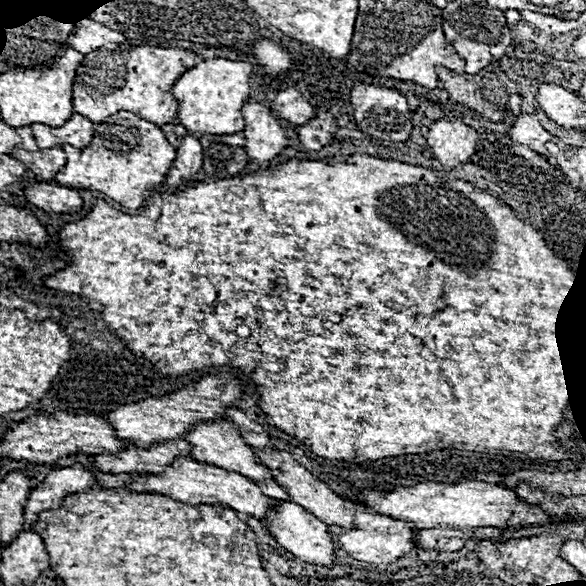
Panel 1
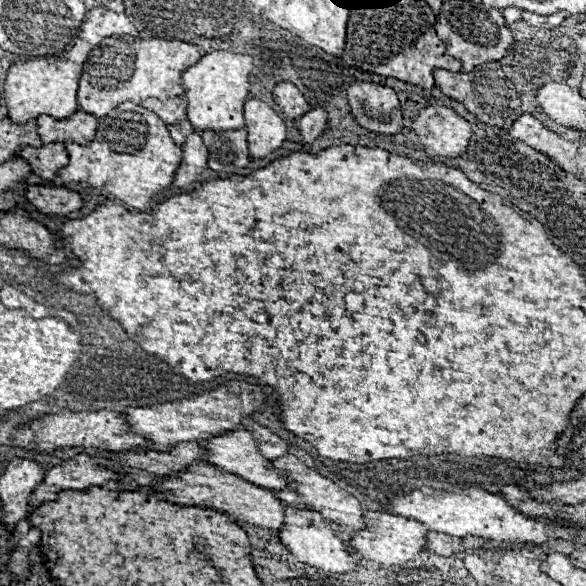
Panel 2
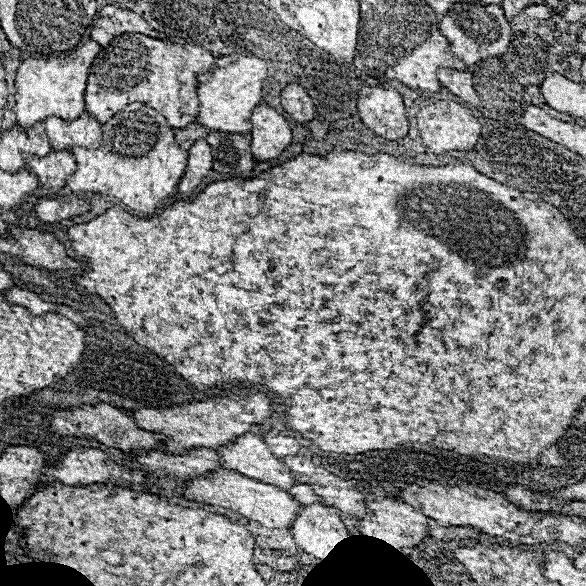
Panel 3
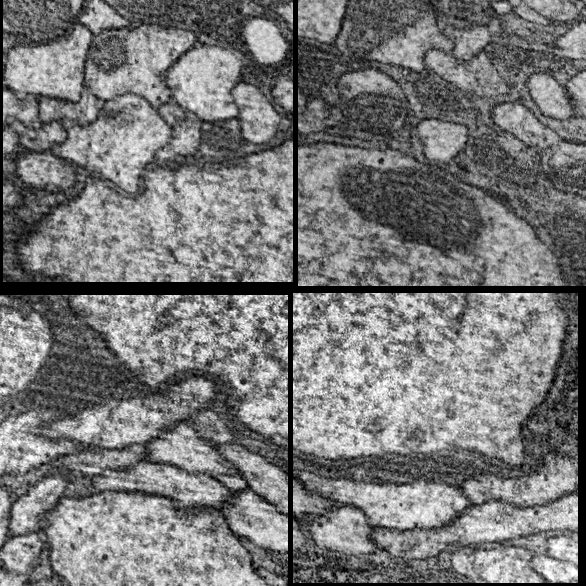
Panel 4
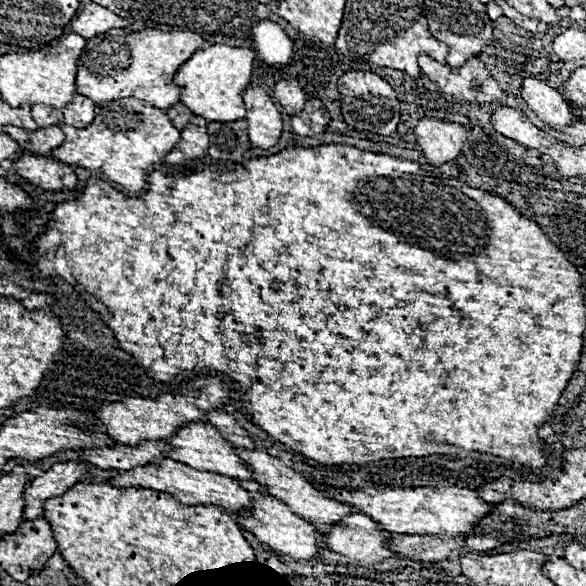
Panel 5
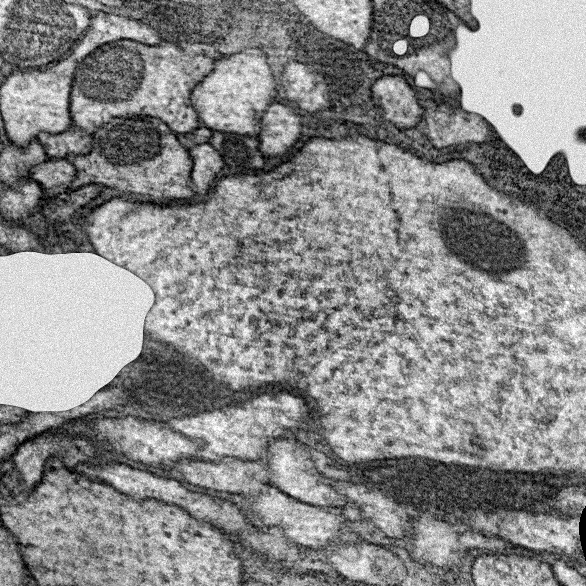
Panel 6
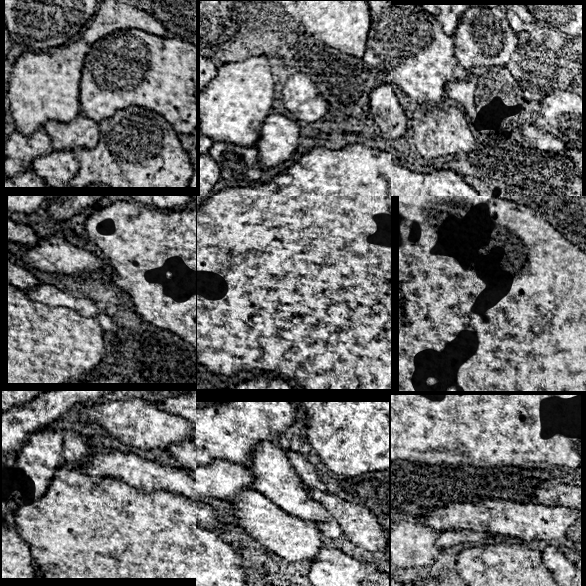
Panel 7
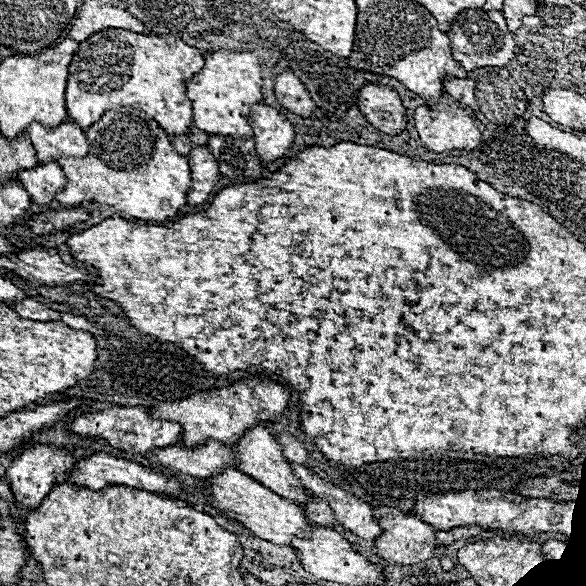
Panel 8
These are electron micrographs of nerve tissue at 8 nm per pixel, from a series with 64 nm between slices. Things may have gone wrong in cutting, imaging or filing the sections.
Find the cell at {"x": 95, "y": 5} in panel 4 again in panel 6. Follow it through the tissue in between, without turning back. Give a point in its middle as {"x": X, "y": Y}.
{"x": 106, "y": 28}

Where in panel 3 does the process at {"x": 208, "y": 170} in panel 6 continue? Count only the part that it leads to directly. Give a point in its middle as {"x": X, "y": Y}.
{"x": 200, "y": 158}

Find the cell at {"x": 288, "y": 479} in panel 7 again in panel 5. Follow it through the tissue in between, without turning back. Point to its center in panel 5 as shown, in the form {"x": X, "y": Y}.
{"x": 202, "y": 447}

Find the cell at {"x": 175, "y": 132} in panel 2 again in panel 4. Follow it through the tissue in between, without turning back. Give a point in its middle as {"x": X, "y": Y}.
{"x": 171, "y": 112}

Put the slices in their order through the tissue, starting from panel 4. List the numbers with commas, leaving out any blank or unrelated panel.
4, 5, 1, 2, 3, 8, 7, 6

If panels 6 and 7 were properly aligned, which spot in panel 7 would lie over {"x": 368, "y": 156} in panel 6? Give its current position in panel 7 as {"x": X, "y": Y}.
{"x": 366, "y": 164}

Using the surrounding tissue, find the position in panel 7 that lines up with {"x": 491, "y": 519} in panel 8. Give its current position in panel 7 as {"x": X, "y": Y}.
{"x": 487, "y": 528}

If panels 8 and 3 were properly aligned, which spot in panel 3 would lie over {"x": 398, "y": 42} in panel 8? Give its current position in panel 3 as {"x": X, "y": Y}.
{"x": 401, "y": 44}

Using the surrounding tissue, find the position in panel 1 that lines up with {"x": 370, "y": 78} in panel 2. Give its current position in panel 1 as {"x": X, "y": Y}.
{"x": 380, "y": 82}

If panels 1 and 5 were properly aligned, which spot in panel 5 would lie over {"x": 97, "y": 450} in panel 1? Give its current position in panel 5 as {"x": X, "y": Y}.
{"x": 98, "y": 445}

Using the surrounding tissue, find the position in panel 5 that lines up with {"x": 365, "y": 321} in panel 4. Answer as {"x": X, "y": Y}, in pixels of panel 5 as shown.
{"x": 370, "y": 327}

